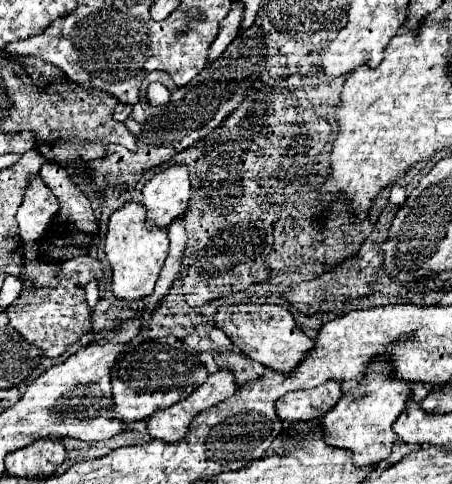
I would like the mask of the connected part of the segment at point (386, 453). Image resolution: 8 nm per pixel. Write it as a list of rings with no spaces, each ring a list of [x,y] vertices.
[[[377,358],[369,364],[365,380],[349,394],[345,394],[323,418],[323,440],[327,446],[345,448],[353,452],[355,466],[375,466],[391,456],[391,446],[397,440],[391,430],[397,416],[403,412],[407,398],[411,396],[409,382],[391,376],[387,360]]]

